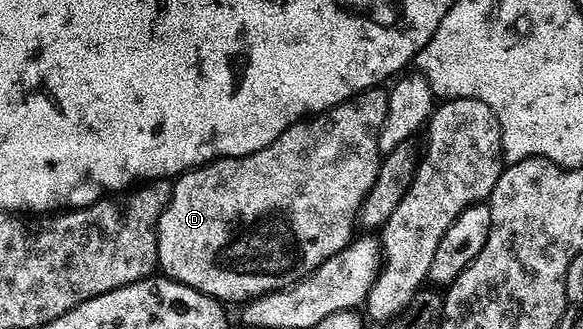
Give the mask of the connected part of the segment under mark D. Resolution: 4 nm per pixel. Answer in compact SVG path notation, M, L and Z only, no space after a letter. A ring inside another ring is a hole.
M378 86L369 88L367 92L360 92L350 100L345 100L343 104L337 104L324 112L315 112L296 121L280 134L280 138L276 138L276 142L264 146L264 150L256 150L247 156L224 156L220 160L211 160L209 164L192 168L177 177L170 190L170 200L158 215L158 268L170 279L179 280L184 286L192 286L192 290L200 290L213 300L245 302L253 300L255 296L262 296L266 292L274 292L277 288L293 284L309 272L315 272L328 258L345 248L355 235L358 211L372 182L376 182L378 173L380 153L377 138L384 122L385 110L388 109L387 93L380 89Z

